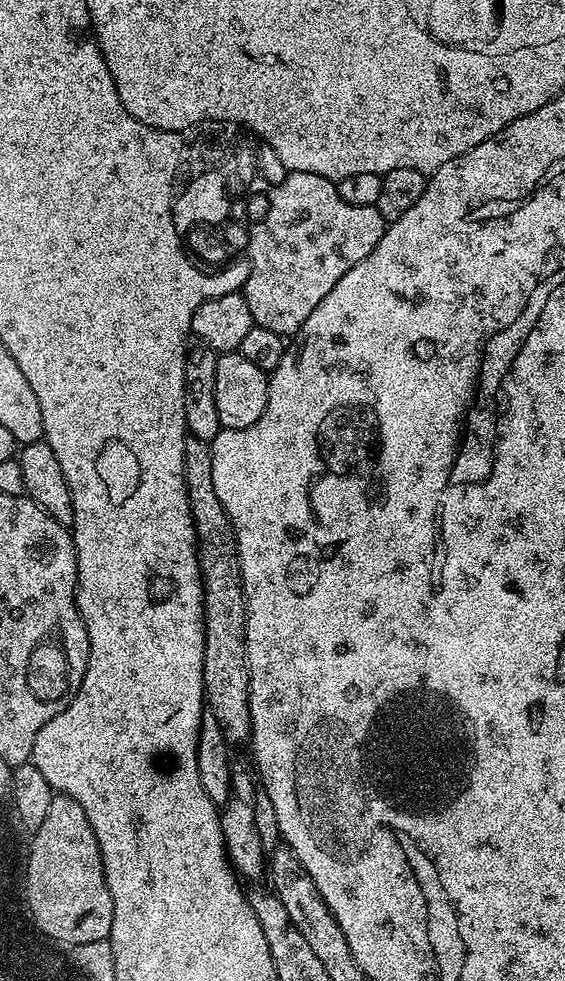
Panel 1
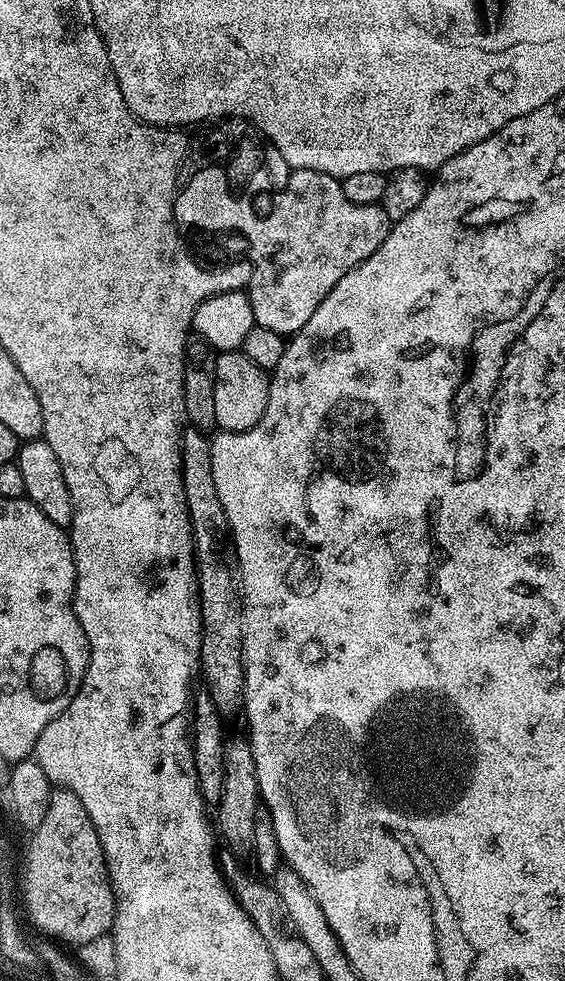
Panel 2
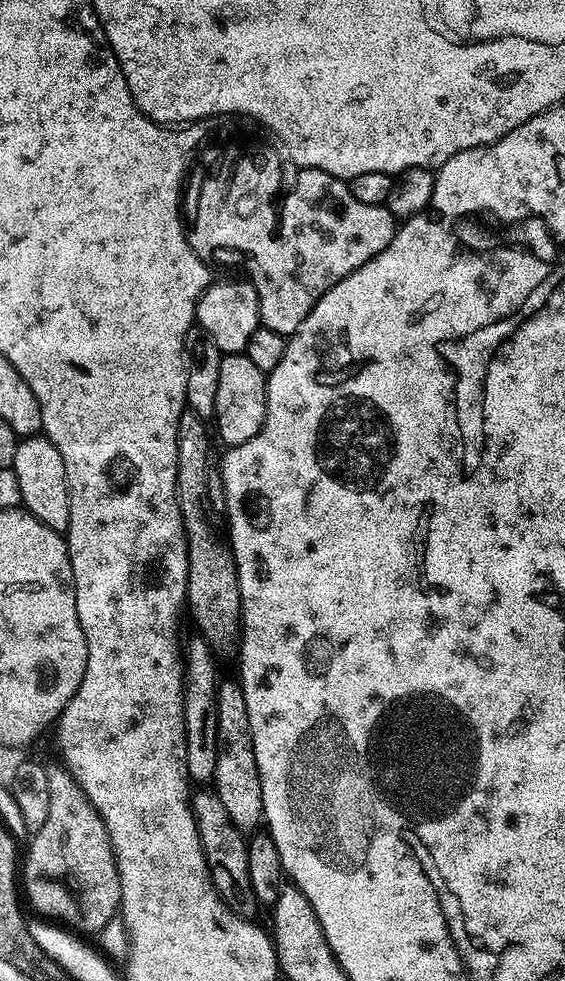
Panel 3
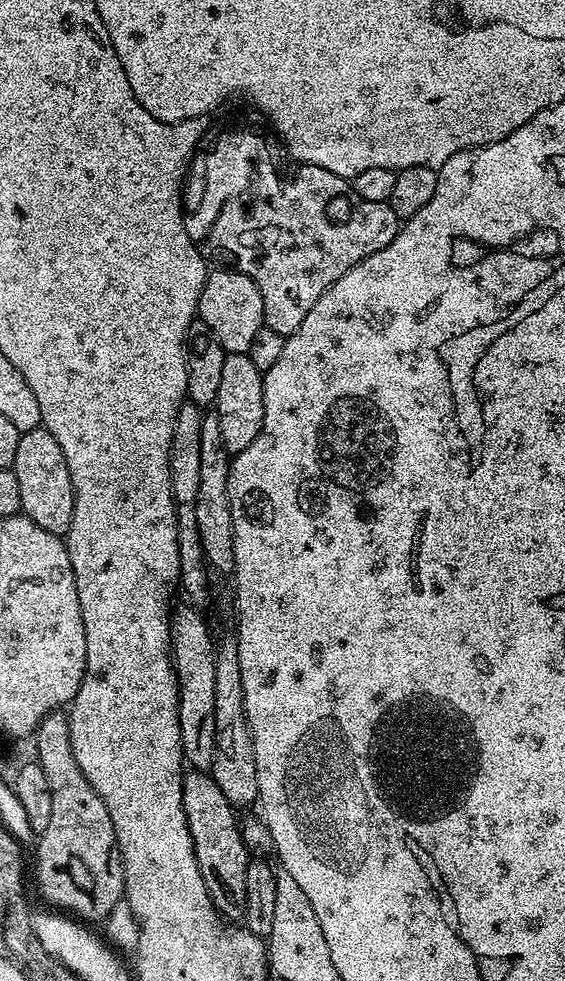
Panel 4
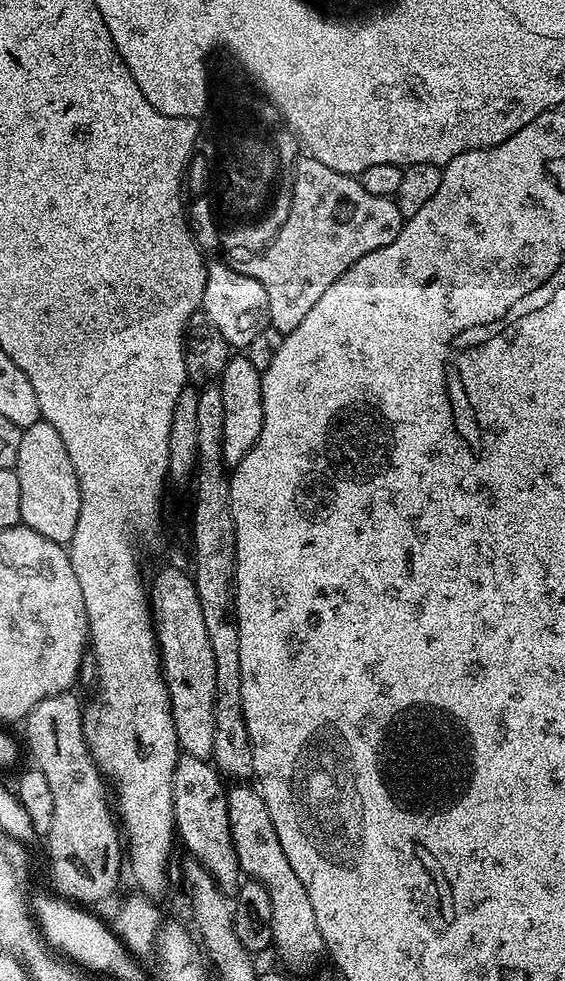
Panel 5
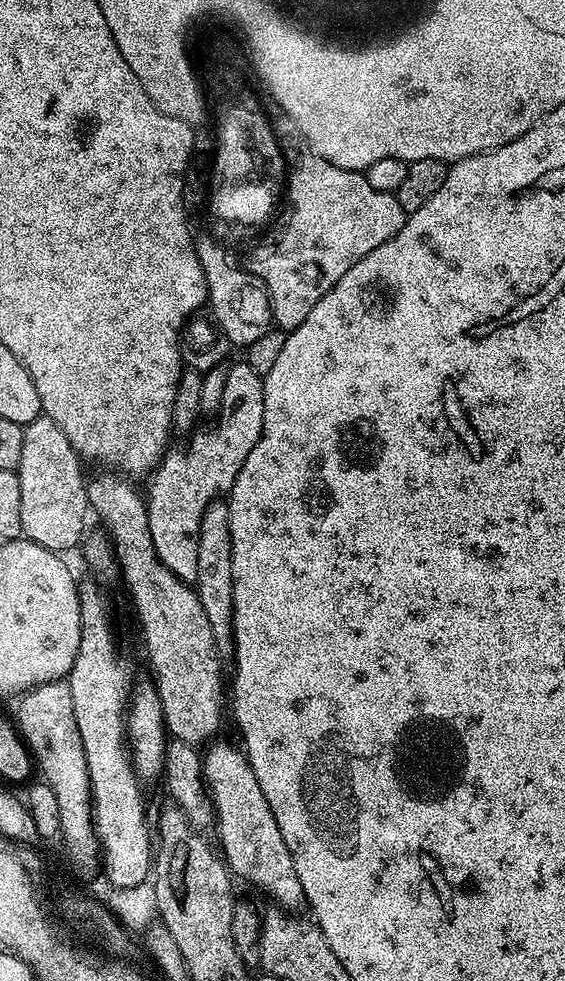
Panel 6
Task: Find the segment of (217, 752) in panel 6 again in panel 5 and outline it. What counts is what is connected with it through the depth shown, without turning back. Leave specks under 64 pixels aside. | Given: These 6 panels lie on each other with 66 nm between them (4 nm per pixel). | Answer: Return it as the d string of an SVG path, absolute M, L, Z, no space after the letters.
M236 784L228 790L227 809L230 817L230 832L234 840L235 853L238 854L241 871L253 880L266 886L270 895L273 917L271 919L272 943L281 960L286 964L306 964L320 952L323 953L324 939L318 930L314 906L298 874L290 867L270 812L255 787L248 784Z

